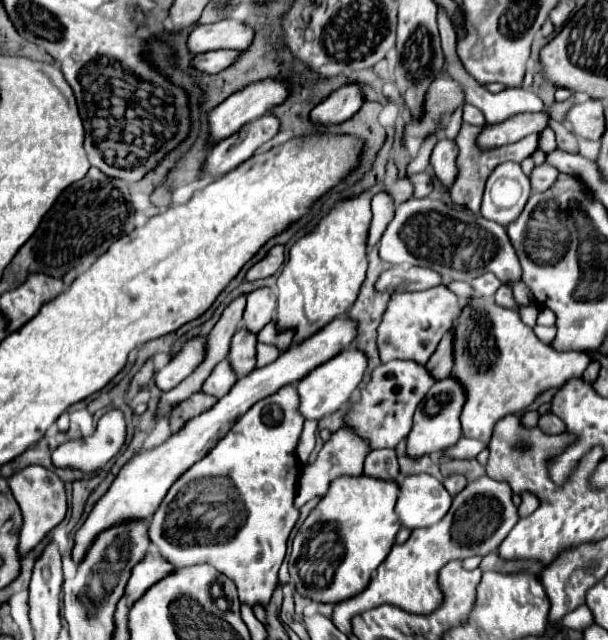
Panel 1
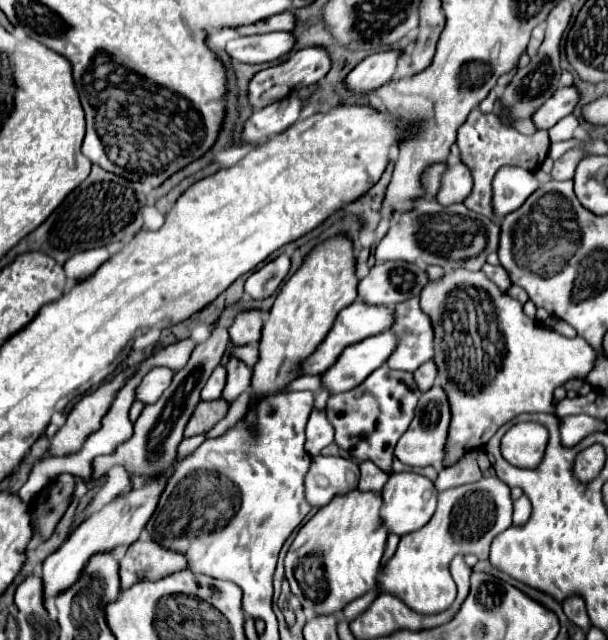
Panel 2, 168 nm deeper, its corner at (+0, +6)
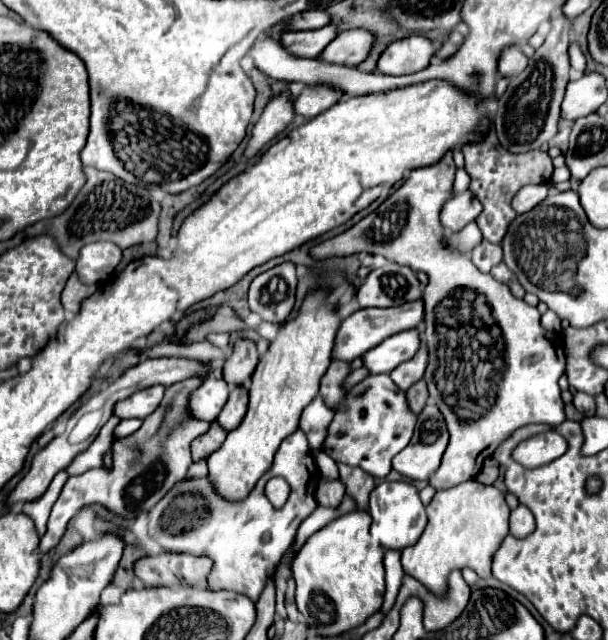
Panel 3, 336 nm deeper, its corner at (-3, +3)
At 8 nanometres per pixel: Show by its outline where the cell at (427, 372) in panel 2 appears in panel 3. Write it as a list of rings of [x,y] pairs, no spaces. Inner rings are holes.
[[[421,379],[407,391],[407,405],[415,415],[419,415],[421,409],[425,407],[425,401],[427,401],[427,387],[425,381]]]

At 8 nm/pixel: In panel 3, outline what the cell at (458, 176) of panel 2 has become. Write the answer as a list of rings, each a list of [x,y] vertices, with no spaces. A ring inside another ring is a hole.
[[[471,191],[453,195],[443,211],[441,211],[441,223],[445,229],[453,229],[453,233],[457,233],[457,229],[463,229],[469,221],[475,221],[481,215],[481,203],[473,197]]]

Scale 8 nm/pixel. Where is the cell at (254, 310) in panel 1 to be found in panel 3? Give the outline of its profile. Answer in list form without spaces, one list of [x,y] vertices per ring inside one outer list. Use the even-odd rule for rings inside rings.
[[[247,339],[235,341],[235,349],[231,357],[223,365],[223,379],[227,381],[229,387],[237,385],[249,385],[249,379],[253,375],[253,369],[257,367],[259,355],[257,355],[257,345]]]

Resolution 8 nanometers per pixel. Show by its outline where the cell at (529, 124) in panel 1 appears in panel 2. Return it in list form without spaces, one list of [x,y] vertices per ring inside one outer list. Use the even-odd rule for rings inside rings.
[[[574,86],[570,88],[558,88],[534,114],[532,122],[536,128],[542,128],[542,130],[548,130],[552,128],[558,120],[562,120],[564,116],[568,116],[574,106],[578,102],[578,92]]]

